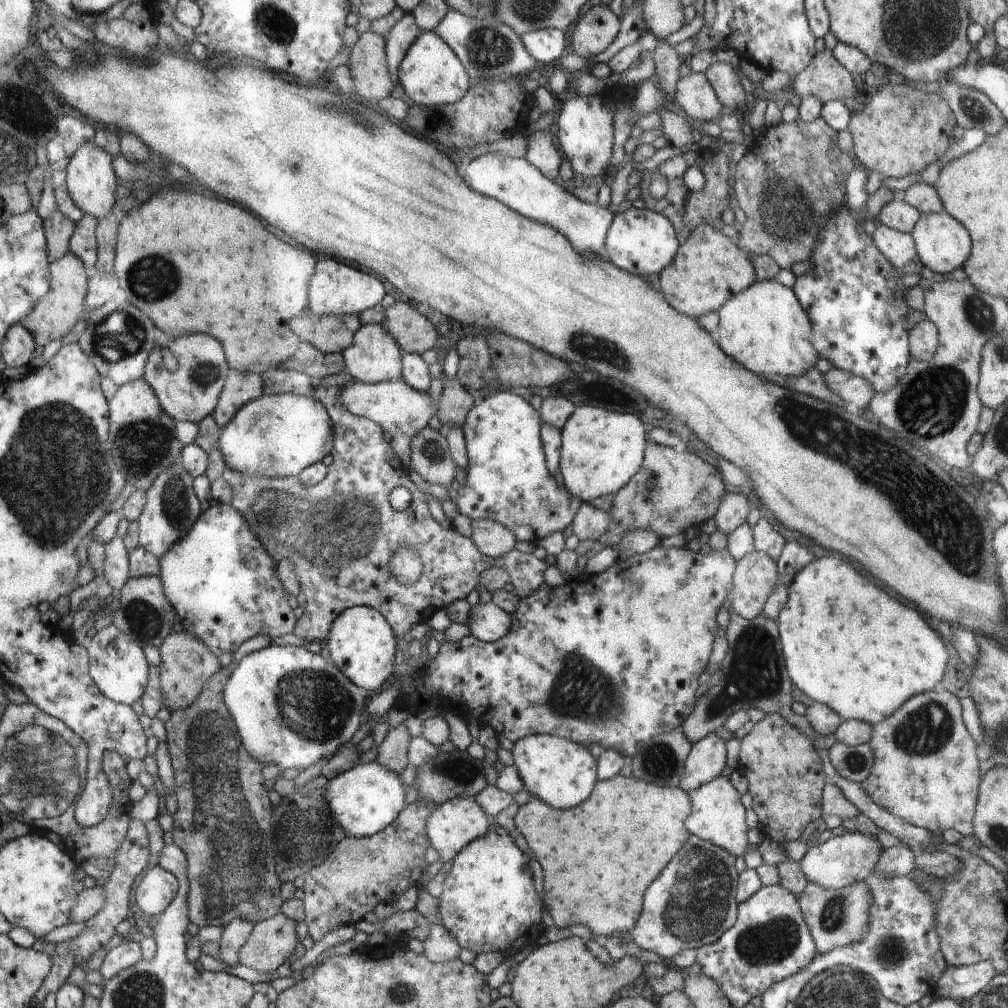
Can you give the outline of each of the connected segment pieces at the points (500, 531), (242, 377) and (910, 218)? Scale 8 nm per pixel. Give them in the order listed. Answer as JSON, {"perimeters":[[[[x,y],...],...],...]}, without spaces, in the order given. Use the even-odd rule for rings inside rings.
{"perimeters":[[[[492,520],[472,521],[471,540],[478,546],[480,553],[492,559],[504,557],[516,546],[512,532]]],[[[232,368],[219,408],[213,415],[222,430],[221,435],[225,434],[224,430],[236,419],[244,406],[262,397],[262,380],[258,374],[240,374],[240,371]]],[[[901,196],[894,198],[880,210],[877,217],[883,226],[893,230],[911,234],[914,224],[919,223],[918,210],[902,200]]]]}

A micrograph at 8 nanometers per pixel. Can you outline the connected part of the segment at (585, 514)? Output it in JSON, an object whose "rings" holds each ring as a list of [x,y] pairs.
{"rings":[[[583,502],[571,525],[574,535],[580,541],[593,540],[597,542],[608,532],[609,528],[612,528],[613,520],[610,511],[604,511],[592,507],[588,502]]]}

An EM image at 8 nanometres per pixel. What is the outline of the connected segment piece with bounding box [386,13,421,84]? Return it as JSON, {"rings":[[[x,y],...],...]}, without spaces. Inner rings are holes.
{"rings":[[[404,13],[403,18],[390,30],[386,39],[387,70],[391,80],[398,83],[398,72],[402,60],[410,46],[418,39],[421,31],[411,13]]]}

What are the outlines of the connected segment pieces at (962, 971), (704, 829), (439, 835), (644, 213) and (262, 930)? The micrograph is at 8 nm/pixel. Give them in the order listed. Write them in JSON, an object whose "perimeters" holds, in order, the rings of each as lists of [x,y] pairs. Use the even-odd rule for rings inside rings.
{"perimeters":[[[[983,961],[974,965],[948,965],[940,976],[937,998],[951,999],[956,1003],[971,1002],[993,979],[996,972],[994,965]]],[[[717,777],[714,781],[704,784],[696,791],[690,793],[692,815],[686,821],[686,828],[690,834],[704,841],[713,843],[716,847],[722,848],[731,856],[742,857],[748,848],[748,826],[744,822],[744,806],[740,802],[738,792],[734,786],[723,778]]],[[[455,797],[444,800],[443,804],[437,806],[436,812],[430,817],[427,828],[432,847],[440,855],[439,860],[446,863],[452,861],[470,842],[485,836],[493,824],[493,818],[474,797]]],[[[632,207],[614,216],[603,253],[606,260],[619,270],[647,278],[649,274],[659,274],[672,265],[678,252],[678,242],[678,232],[667,217],[651,210]]],[[[283,913],[254,924],[240,952],[240,965],[268,975],[274,973],[294,953],[299,938],[297,923]]]]}

